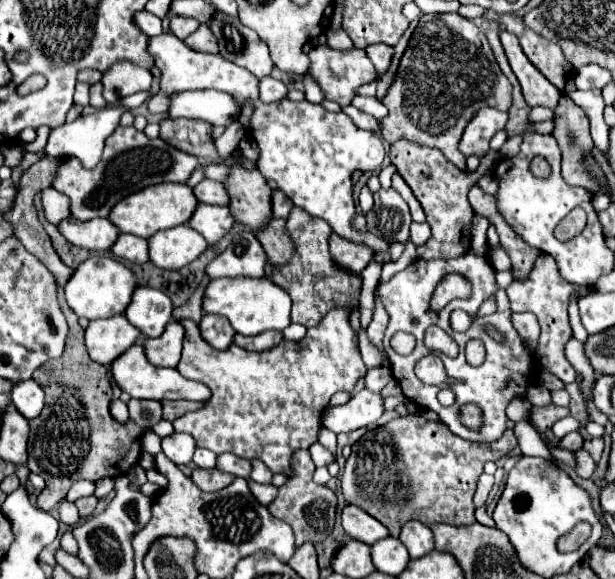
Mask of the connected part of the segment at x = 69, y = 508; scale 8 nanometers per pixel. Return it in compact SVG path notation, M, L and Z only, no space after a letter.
M66 499L60 501L60 505L58 505L58 519L60 519L64 525L68 525L68 527L76 525L76 523L80 521L80 515L78 515L76 505L70 503L70 501L66 501Z

